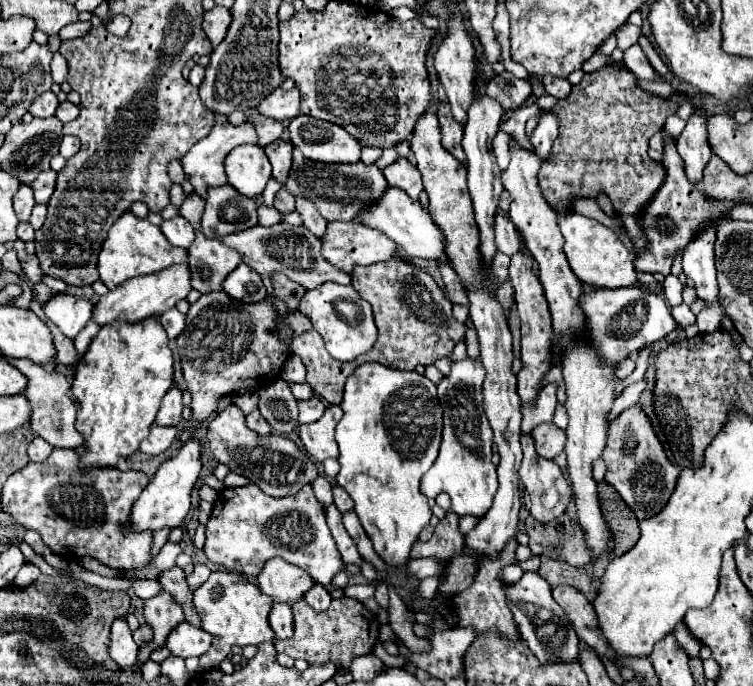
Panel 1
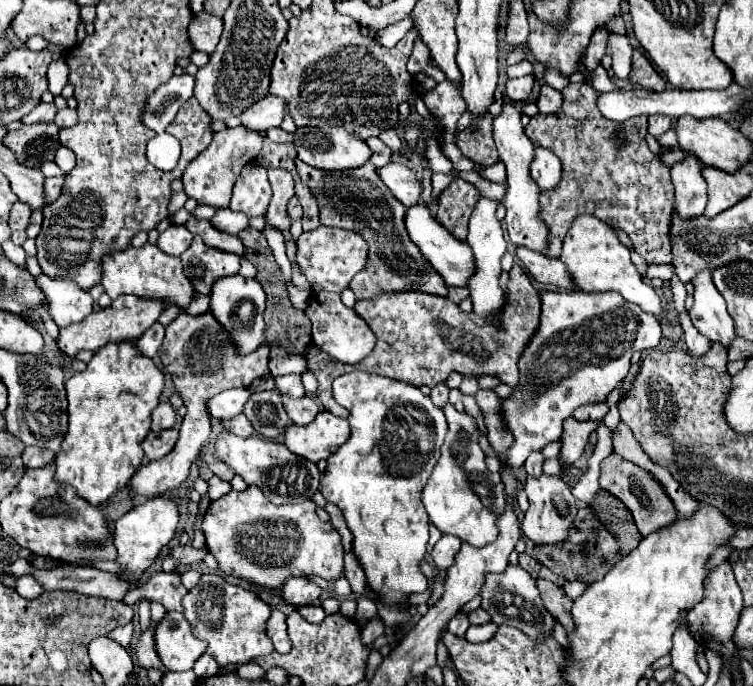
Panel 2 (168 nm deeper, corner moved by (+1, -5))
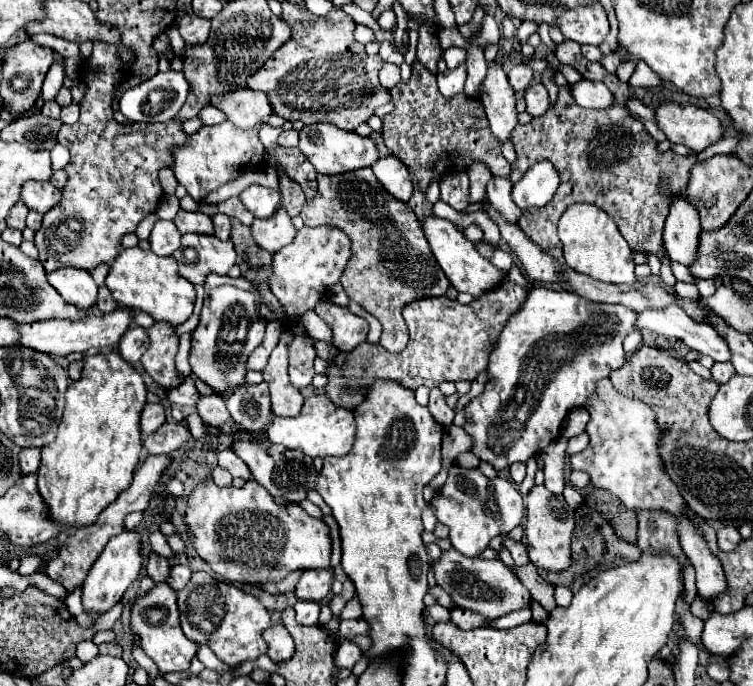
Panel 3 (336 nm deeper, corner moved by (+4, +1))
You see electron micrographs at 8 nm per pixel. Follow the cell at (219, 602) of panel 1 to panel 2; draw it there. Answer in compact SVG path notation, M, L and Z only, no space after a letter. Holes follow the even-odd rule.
M205 573L199 579L199 585L183 599L183 615L189 621L193 635L209 643L207 653L213 655L221 667L251 663L255 657L269 655L273 651L273 643L265 633L265 625L271 615L269 605L253 591L227 583L221 575Z

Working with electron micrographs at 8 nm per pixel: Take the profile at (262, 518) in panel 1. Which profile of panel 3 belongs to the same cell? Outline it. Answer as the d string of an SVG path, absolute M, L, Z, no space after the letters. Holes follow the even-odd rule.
M254 479L246 481L242 489L218 487L212 481L208 485L200 483L188 497L186 523L192 535L192 543L198 555L210 565L210 569L228 581L238 583L268 583L282 581L290 571L296 569L328 569L332 555L330 529L322 519L310 517L300 505L278 505L262 485Z

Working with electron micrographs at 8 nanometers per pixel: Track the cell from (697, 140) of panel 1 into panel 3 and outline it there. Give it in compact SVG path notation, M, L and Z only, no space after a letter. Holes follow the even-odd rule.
M676 195L664 225L664 247L672 261L690 265L696 257L700 219L694 205L684 195Z

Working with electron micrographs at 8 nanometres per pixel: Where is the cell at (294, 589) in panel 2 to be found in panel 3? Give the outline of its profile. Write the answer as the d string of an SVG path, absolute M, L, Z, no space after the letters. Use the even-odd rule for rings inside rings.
M308 569L302 573L294 595L298 599L308 599L308 601L322 601L330 593L332 585L332 569Z

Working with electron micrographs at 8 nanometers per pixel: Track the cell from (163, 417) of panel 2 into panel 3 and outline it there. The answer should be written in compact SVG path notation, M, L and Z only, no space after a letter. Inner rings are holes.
M146 403L144 411L142 411L142 419L140 419L140 429L142 435L154 433L162 423L166 421L166 413L164 407L160 403Z

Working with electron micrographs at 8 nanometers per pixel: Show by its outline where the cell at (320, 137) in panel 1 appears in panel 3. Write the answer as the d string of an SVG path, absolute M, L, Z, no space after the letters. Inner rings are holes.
M312 123L304 125L300 133L298 149L306 155L306 159L316 167L318 173L326 175L338 175L362 167L370 167L374 161L378 161L378 149L370 137L362 137L356 131L346 131L330 123Z

